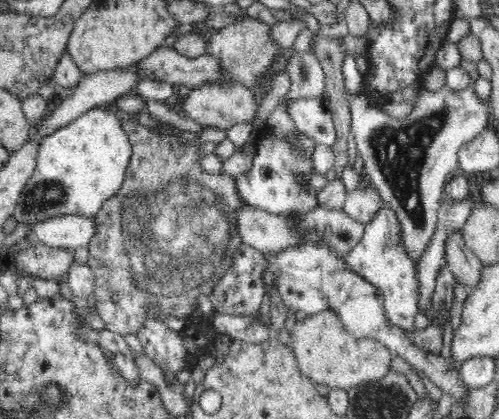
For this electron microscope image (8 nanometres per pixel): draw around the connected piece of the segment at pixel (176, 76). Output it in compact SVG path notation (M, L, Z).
M166 45L159 47L152 55L139 61L134 66L138 68L141 80L144 80L144 78L160 79L170 84L178 84L179 86L184 84L184 86L190 89L200 89L204 88L204 86L226 86L226 84L234 82L232 75L223 66L223 60L211 55L187 58Z

